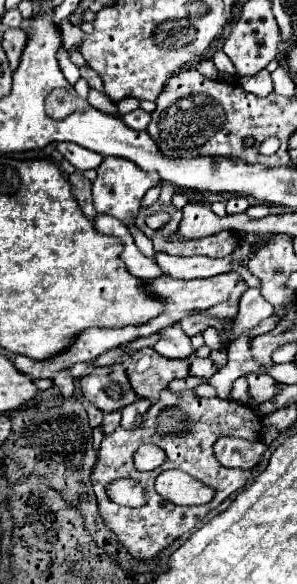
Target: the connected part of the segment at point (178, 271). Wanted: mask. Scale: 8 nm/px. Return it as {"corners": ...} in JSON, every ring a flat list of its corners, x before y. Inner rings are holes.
{"corners":[[157,252,155,260,167,276,179,278,179,280,211,278,217,274,231,272,231,262,233,262,231,256,225,256,225,258,207,258,207,256,177,258,177,256,169,256,165,252]]}

